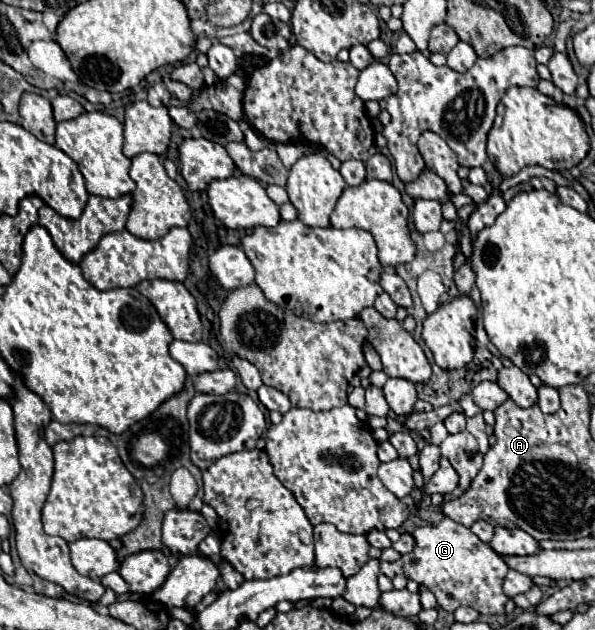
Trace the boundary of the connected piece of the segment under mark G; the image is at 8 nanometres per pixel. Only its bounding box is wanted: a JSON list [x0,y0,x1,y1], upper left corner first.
[380,518,508,614]

